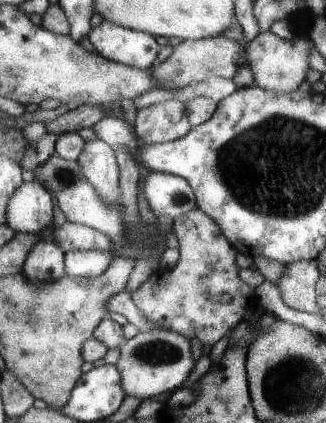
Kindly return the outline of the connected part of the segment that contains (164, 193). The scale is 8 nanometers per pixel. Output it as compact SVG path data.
M150 171L141 184L154 214L176 220L199 207L195 191L186 178L162 171Z

